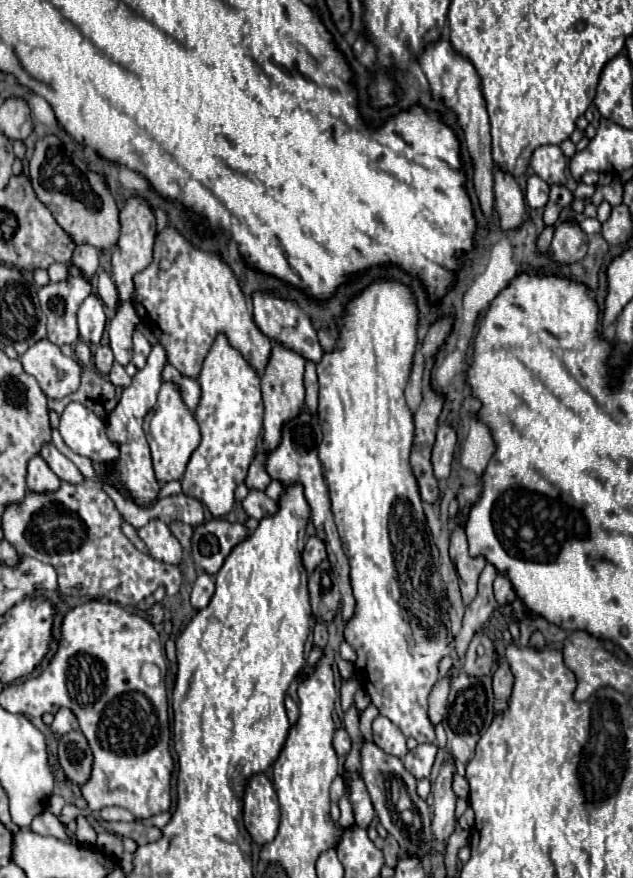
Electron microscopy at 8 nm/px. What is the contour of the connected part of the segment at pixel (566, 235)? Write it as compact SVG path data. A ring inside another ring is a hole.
M565 222L555 228L551 242L551 258L559 264L575 264L587 254L587 236L573 222Z

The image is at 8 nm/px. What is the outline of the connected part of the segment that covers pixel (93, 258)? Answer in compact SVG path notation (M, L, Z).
M79 244L73 254L73 264L83 268L83 278L91 280L99 268L99 250L91 244Z

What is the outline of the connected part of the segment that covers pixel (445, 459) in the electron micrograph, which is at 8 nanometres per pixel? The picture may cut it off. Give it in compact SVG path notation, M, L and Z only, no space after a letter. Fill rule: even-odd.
M447 424L439 426L437 442L433 446L433 456L431 456L433 468L435 468L435 476L439 480L441 478L449 478L455 446L457 446L457 432L451 426L447 426Z

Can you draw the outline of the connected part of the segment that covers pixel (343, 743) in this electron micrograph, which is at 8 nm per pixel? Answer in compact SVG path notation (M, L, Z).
M339 728L339 730L335 732L333 748L335 748L335 752L337 752L339 756L347 756L347 752L351 750L351 738L349 738L349 734L347 734L343 728Z

